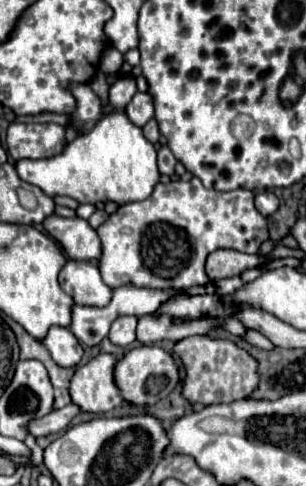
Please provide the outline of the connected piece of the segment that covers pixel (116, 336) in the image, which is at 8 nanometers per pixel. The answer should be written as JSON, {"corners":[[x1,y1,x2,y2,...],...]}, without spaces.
{"corners":[[117,317,111,325,111,331,109,331,109,339,113,345,119,345,119,347,127,347,135,341,135,327,137,327,137,317]]}

